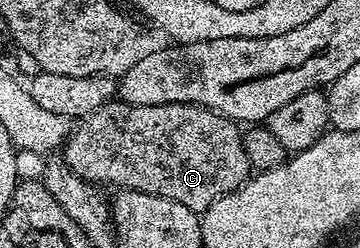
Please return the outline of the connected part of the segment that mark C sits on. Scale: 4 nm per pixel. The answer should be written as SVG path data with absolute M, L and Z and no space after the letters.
M114 99L78 125L81 126L70 132L63 146L63 164L70 172L102 186L117 185L118 190L143 191L175 199L175 203L183 203L183 207L198 215L223 195L234 193L251 176L242 126L202 105L128 105L126 101Z

